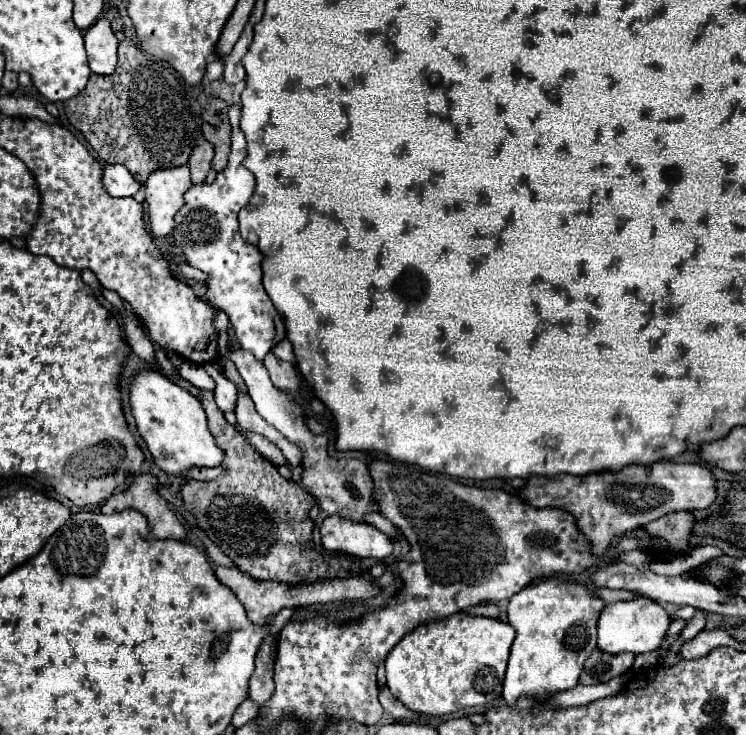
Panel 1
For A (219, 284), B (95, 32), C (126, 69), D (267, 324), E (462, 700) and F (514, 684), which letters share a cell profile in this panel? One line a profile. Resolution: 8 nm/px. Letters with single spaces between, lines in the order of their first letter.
A D
B
C
E
F

